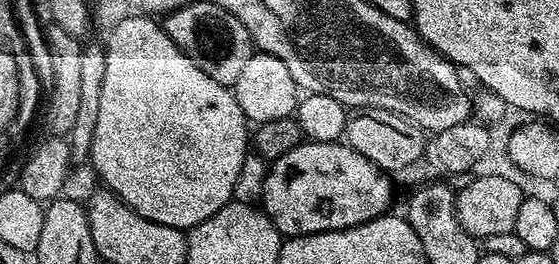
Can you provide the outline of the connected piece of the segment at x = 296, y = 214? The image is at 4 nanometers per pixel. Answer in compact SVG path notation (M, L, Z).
M306 140L270 165L260 204L271 224L286 238L350 229L388 210L390 174L344 143Z

